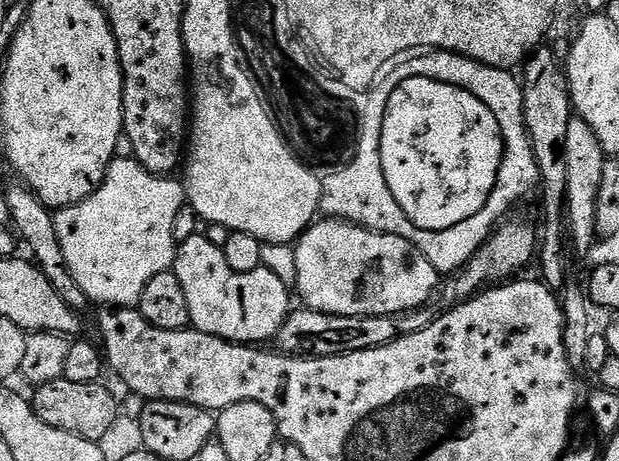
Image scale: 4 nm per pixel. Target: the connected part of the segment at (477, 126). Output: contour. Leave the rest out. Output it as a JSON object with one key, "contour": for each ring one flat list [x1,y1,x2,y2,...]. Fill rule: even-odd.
{"contour":[[420,76,419,78,410,78,404,83,400,90,395,90,387,102,387,110,383,114,383,134,381,135,381,165,383,166,384,177,387,178,388,185,392,186,391,194,397,195,401,204,405,205,407,217,413,216,417,225,422,224,429,228,448,227,449,224,457,223,457,220,464,219,469,213,477,211,477,208,484,204,485,196,488,195,489,188,492,188,493,176,496,175,497,159,500,155,500,141,497,137,497,124,493,117,486,112,485,108,478,104,472,96,445,88,445,84,435,82,432,76]]}

